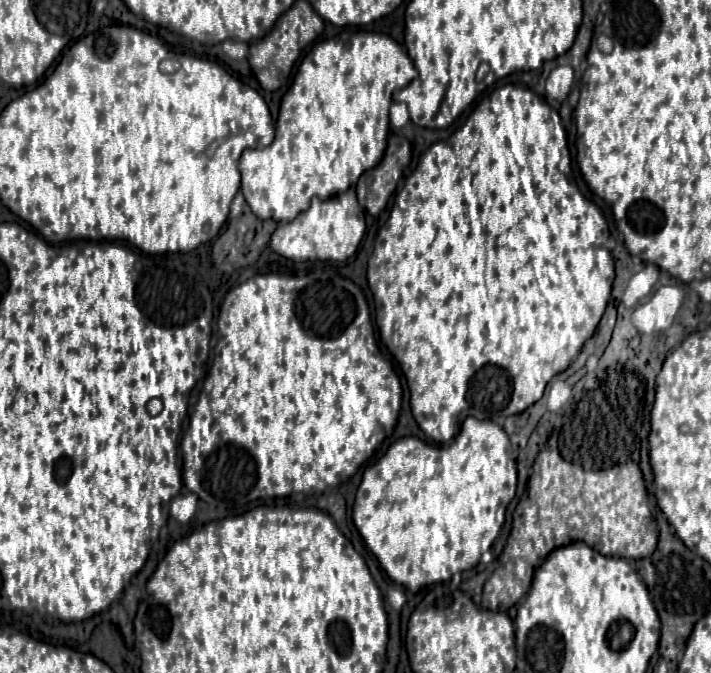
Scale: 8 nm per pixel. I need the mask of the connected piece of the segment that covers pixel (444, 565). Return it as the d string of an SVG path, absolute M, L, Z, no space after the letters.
M468 416L464 422L462 422L462 428L460 428L460 434L454 438L454 442L448 447L426 444L422 442L420 438L414 438L414 436L406 436L406 438L398 438L396 442L392 442L388 446L388 450L370 466L364 468L362 472L362 482L356 490L356 500L354 500L354 508L352 508L352 518L354 518L354 524L358 528L358 532L362 534L362 538L366 540L368 548L372 550L372 554L380 560L382 568L386 570L386 574L406 586L408 590L412 592L418 592L422 586L426 586L428 582L440 582L440 580L450 580L452 574L456 572L462 572L462 570L470 570L478 564L480 560L480 554L492 549L492 546L502 528L502 522L504 522L504 512L506 512L506 506L510 504L510 500L514 498L516 494L516 462L514 458L510 456L510 440L506 436L506 432L494 424L492 420L478 420L474 416Z

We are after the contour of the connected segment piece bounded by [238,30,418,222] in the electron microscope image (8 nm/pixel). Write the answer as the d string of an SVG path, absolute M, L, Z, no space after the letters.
M358 30L358 32L344 32L344 34L338 34L334 38L328 38L328 40L322 40L322 42L313 44L300 61L292 84L286 90L286 94L282 96L280 114L278 114L276 120L276 138L274 138L274 142L270 146L266 146L266 148L254 148L254 150L246 148L242 152L242 158L239 159L238 168L241 173L240 190L242 190L248 206L252 208L252 212L260 220L272 218L276 222L288 222L290 218L294 218L294 214L298 214L298 210L306 210L306 206L310 206L310 198L314 198L314 196L326 198L326 194L338 194L338 190L348 190L350 186L354 186L362 172L374 168L382 160L382 154L384 154L384 148L386 148L386 138L384 136L388 136L388 124L390 124L388 108L392 104L392 92L398 90L398 88L408 86L416 76L418 76L418 70L416 70L414 62L410 60L410 56L402 50L402 46L398 42L394 42L386 34Z

